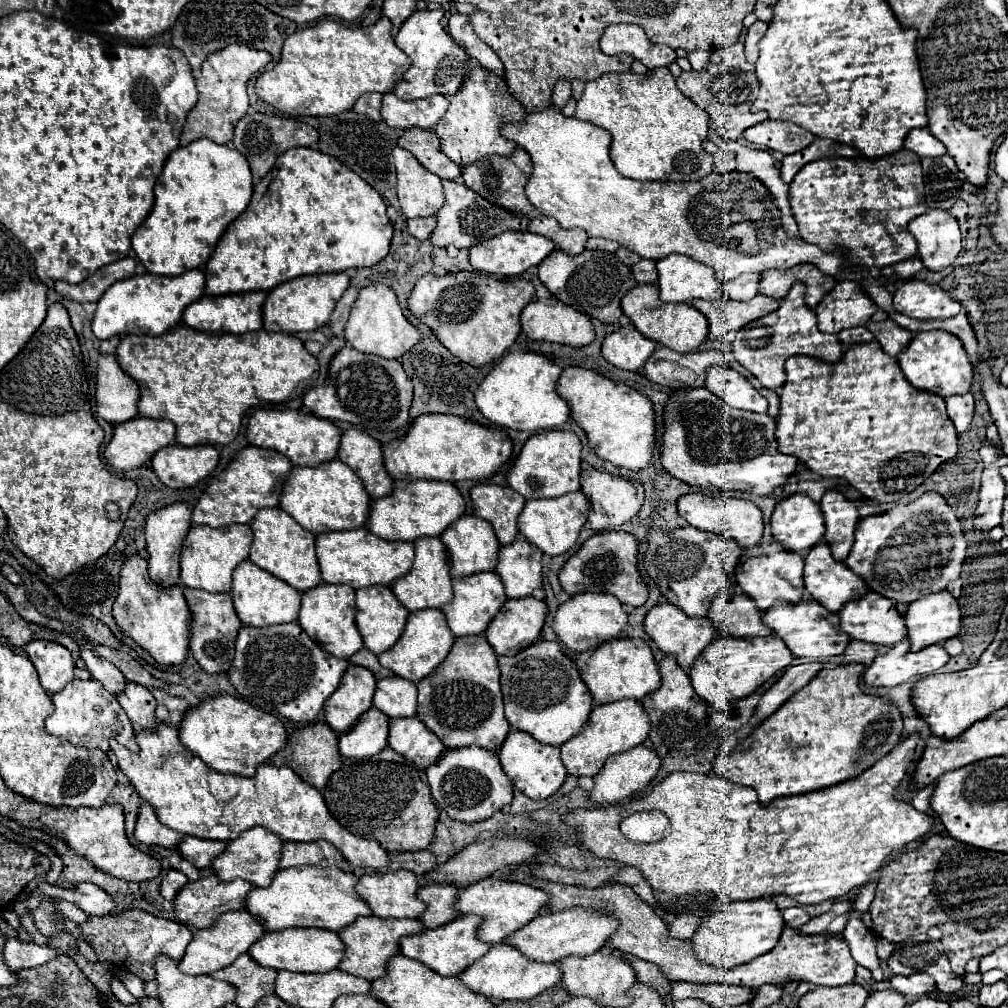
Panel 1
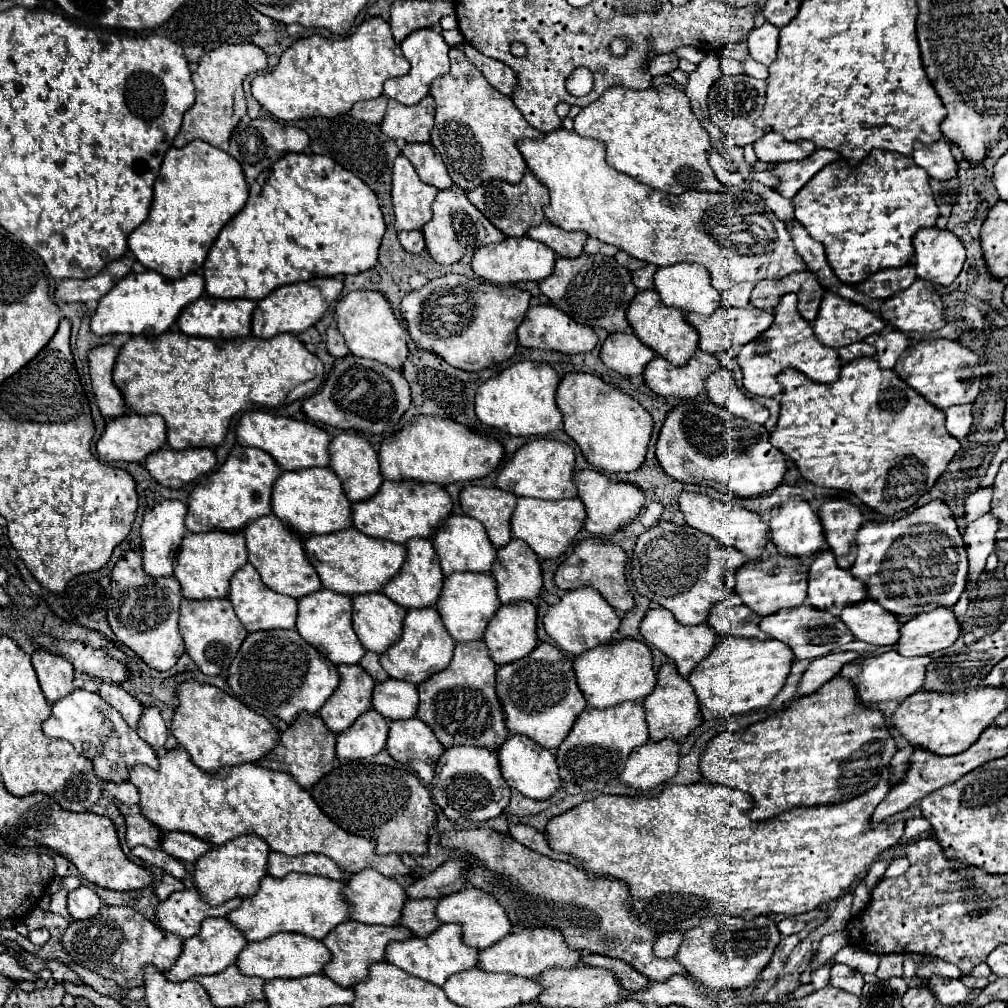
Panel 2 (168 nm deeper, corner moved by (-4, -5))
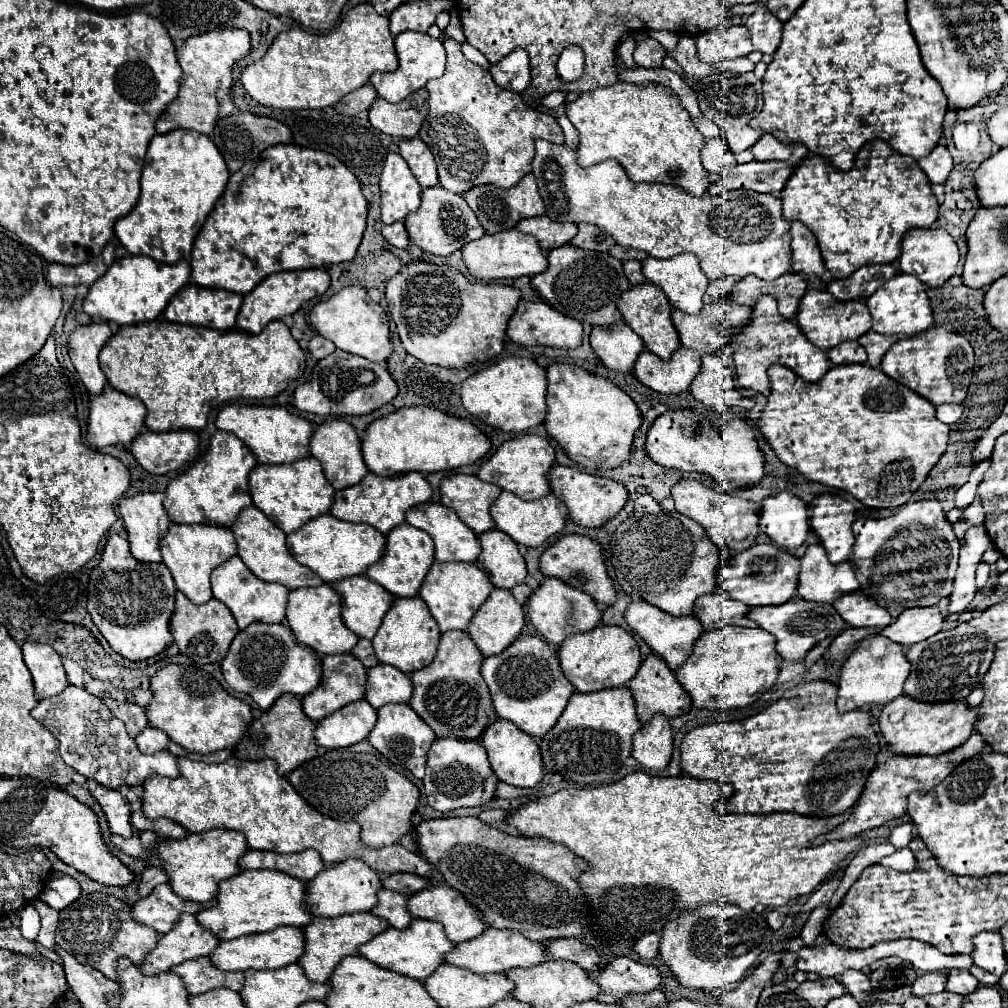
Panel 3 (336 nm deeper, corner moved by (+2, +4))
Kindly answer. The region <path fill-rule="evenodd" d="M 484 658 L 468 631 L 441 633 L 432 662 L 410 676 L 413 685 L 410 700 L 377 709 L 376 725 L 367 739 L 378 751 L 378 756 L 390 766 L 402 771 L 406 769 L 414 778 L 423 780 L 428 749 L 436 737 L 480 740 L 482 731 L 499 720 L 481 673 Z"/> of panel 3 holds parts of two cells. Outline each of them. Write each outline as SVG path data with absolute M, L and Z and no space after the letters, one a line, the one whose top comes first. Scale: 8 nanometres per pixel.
M468 631L443 632L432 662L411 674L413 691L407 703L437 738L480 740L482 731L499 720L481 673L484 658Z
M389 703L377 709L376 725L367 739L390 766L406 769L414 778L424 779L428 749L436 740L436 734L408 703Z

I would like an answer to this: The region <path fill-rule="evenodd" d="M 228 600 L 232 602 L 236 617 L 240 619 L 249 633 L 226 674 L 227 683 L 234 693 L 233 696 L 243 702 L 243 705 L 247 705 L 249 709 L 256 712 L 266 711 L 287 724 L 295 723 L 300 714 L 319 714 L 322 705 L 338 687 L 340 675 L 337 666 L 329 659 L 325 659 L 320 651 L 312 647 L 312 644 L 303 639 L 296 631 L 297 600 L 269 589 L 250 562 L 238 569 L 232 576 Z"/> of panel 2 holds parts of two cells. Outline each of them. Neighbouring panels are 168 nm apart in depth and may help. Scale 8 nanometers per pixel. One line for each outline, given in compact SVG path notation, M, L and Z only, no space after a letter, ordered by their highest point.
M250 562L238 569L235 575L232 576L228 600L232 602L236 617L240 619L249 634L264 630L296 628L298 617L297 600L289 597L289 595L276 593L276 591L269 589Z
M296 629L264 630L244 639L228 668L227 683L243 705L266 711L284 723L295 723L300 714L319 714L340 682L337 666L302 638Z

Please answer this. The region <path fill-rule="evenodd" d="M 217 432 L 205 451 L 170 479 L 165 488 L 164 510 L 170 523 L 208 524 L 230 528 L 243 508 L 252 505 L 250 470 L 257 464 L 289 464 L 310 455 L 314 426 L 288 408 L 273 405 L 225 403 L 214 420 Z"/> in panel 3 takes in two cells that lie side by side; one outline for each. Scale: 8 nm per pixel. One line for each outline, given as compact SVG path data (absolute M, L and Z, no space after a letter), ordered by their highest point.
M237 402L225 403L218 412L214 425L217 430L234 434L242 440L252 452L257 464L289 464L310 455L309 445L314 426L306 418L279 405L249 406Z
M217 430L210 438L207 449L180 470L174 479L170 479L165 488L163 506L170 523L230 528L240 511L252 505L249 474L254 466L256 459L242 440L234 434Z

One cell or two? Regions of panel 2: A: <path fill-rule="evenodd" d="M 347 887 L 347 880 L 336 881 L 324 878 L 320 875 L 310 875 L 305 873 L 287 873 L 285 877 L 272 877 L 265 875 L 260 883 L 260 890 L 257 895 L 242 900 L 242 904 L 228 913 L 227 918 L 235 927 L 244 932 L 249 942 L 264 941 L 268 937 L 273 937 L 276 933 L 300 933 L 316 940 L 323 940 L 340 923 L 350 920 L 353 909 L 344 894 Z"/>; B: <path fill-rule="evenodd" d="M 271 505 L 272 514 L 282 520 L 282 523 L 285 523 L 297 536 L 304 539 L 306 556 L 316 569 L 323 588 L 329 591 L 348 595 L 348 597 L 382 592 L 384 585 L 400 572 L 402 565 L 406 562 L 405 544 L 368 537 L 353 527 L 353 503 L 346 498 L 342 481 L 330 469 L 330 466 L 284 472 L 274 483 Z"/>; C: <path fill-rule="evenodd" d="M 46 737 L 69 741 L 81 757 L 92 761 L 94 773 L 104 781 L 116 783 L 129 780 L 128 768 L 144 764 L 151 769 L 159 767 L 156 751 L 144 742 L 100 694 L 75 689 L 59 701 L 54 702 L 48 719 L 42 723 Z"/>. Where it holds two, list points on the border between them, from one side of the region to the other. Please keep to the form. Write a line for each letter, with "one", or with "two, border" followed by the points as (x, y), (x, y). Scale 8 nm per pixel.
A: one
B: two, border (352, 527), (323, 534), (314, 533), (304, 539)
C: one

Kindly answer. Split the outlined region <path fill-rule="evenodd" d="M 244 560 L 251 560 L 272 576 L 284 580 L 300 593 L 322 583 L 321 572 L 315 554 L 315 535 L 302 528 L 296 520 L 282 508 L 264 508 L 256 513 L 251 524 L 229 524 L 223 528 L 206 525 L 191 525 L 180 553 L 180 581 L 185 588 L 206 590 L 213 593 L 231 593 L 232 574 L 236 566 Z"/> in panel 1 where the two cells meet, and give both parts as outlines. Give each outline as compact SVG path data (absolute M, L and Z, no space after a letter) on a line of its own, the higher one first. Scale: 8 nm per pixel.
M264 508L256 513L249 526L252 530L249 560L256 566L284 580L300 593L323 582L315 554L315 535L302 528L285 510Z
M229 524L223 528L191 525L180 553L180 581L185 588L213 593L231 593L232 574L236 566L249 560L252 530L249 524Z

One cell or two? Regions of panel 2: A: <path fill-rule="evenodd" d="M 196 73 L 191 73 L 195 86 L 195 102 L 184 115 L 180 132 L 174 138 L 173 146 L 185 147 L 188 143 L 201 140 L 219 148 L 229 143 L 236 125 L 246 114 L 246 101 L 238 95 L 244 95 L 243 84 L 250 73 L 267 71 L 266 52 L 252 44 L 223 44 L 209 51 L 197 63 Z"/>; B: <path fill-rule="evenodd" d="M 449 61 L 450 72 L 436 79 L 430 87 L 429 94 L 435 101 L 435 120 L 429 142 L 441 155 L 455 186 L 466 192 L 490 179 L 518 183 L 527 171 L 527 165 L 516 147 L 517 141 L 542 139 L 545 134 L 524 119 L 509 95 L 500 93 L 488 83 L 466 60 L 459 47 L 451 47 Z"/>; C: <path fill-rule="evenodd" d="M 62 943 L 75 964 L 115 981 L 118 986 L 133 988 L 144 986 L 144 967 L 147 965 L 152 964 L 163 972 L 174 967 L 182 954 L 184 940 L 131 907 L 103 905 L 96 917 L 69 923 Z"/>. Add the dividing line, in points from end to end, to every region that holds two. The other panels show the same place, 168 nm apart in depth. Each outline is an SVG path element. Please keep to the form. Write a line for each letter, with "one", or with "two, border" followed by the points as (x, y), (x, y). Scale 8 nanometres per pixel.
A: one
B: one
C: one

